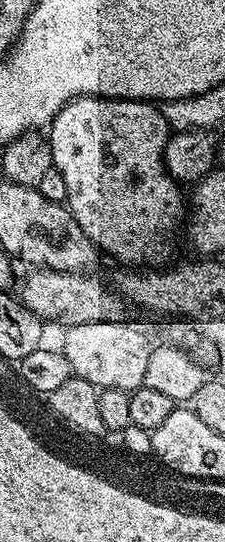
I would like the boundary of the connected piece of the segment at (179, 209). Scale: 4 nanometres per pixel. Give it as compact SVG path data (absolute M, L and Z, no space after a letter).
M74 98L71 102L67 102L58 112L58 116L54 116L52 125L47 127L46 137L50 144L50 152L52 153L52 164L55 170L62 172L62 184L66 184L66 203L68 210L74 216L74 220L78 222L78 228L82 228L82 232L86 232L86 236L101 255L113 258L116 262L121 262L124 268L160 268L165 265L164 262L172 254L172 233L176 229L181 229L182 223L186 218L186 194L182 189L181 183L172 178L168 174L167 168L164 166L164 149L167 146L170 135L170 127L168 121L164 118L163 109L159 105L151 102L141 102L134 98Z

